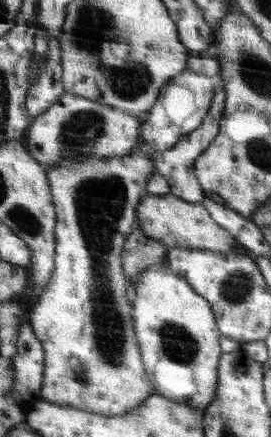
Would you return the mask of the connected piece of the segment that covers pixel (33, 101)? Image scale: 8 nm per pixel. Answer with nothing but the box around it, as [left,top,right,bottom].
[26,38,65,117]

